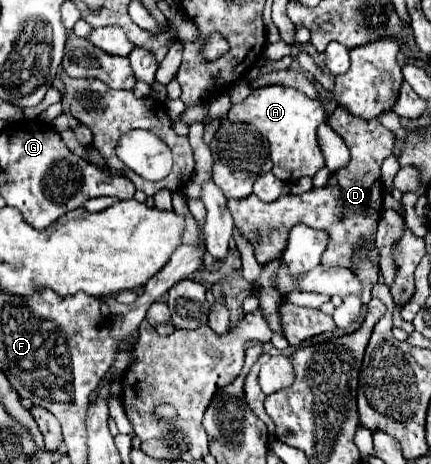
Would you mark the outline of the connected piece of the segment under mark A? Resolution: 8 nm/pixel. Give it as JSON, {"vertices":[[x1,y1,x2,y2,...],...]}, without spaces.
{"vertices":[[282,84,252,88,250,96,240,104,234,104,228,112,230,122,254,124,262,136,266,136,270,144,270,158,274,162,272,174,284,182,314,176,324,166,324,156,316,138,316,128,324,122,324,118,326,114,320,100,308,98,306,94]]}

